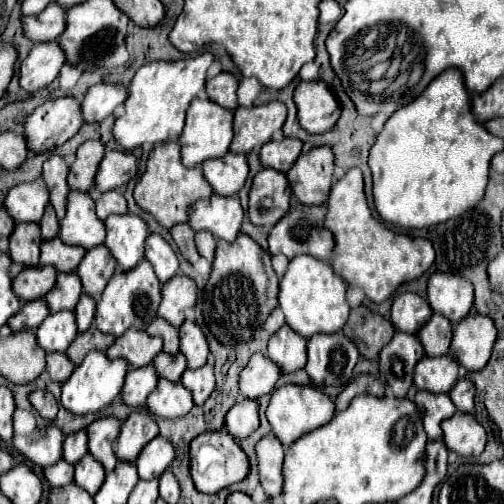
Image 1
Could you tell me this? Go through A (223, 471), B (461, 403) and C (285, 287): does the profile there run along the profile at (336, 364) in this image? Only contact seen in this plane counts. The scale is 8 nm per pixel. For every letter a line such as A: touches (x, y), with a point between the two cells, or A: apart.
A: apart
B: apart
C: touches (325, 332)

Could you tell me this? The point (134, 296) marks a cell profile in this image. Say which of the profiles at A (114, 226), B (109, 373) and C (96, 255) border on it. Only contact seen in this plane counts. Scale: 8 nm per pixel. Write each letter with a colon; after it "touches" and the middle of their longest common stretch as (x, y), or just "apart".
A: touches (131, 268)
B: apart
C: touches (106, 286)

